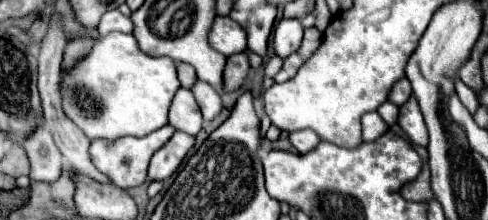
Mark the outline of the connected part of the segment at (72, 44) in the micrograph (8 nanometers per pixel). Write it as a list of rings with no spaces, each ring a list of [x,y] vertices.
[[[74,38],[74,40],[70,40],[68,46],[66,46],[66,50],[64,50],[62,68],[72,66],[82,54],[86,54],[86,50],[90,50],[90,46],[92,46],[90,38]]]

